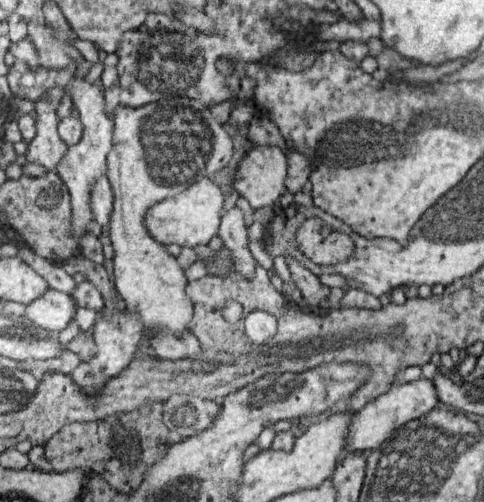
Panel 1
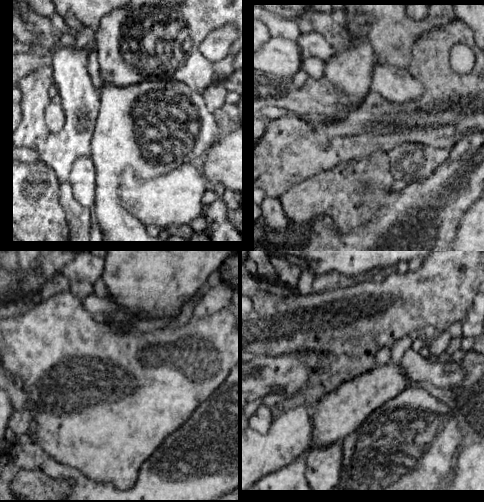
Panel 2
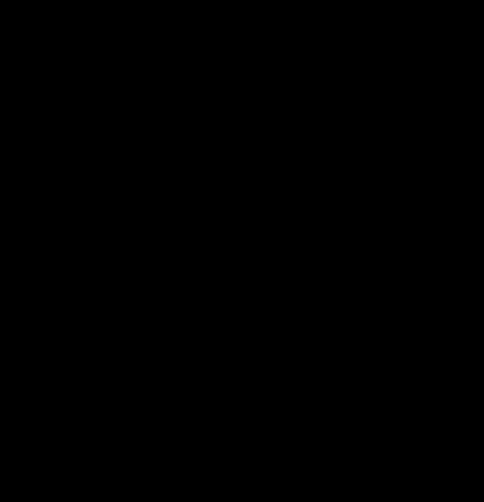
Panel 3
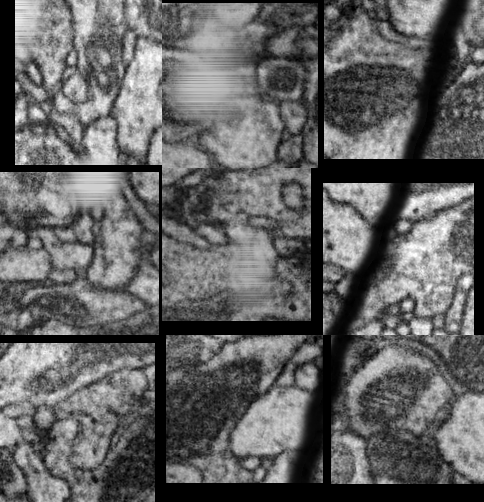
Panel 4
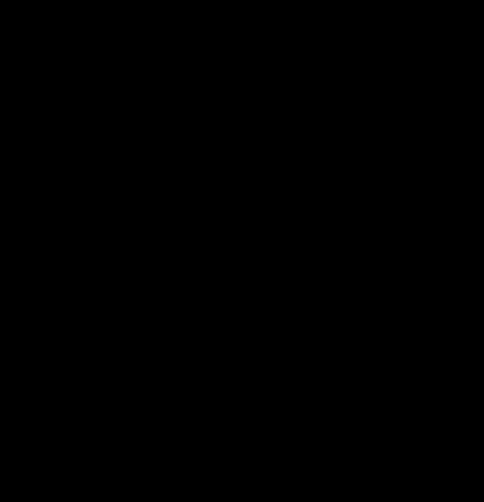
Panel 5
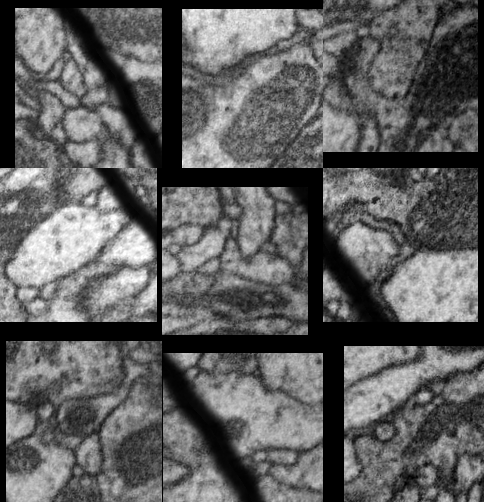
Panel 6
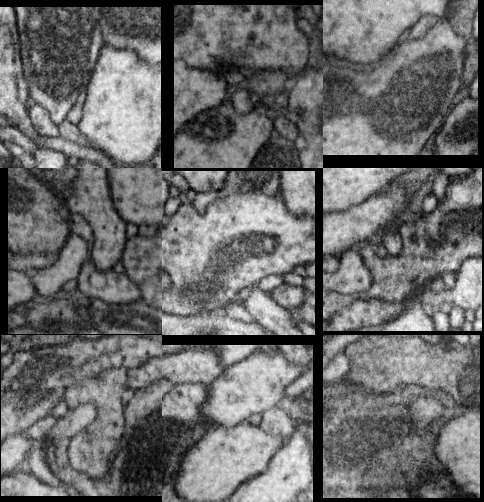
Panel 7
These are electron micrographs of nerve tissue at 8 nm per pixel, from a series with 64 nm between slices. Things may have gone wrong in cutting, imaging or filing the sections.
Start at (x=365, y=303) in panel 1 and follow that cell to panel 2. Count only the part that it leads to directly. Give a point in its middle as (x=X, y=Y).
(x=327, y=282)

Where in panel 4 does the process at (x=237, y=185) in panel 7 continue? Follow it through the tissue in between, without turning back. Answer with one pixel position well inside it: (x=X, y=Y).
(x=291, y=152)

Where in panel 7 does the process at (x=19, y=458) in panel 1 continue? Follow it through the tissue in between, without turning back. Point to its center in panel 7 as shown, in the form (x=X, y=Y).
(x=12, y=451)

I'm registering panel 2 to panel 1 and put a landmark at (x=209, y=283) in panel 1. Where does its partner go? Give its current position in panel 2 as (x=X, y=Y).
(x=439, y=30)

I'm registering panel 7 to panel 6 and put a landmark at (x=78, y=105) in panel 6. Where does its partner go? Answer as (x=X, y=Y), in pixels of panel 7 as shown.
(x=51, y=146)

